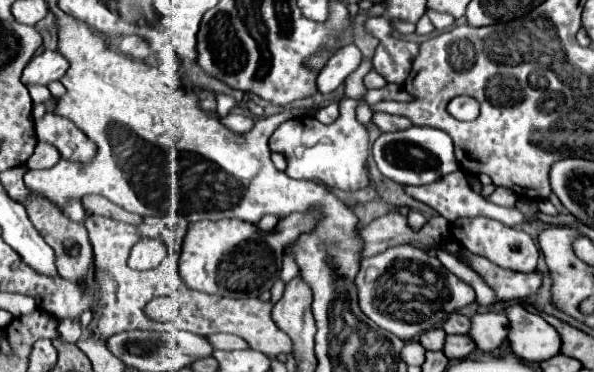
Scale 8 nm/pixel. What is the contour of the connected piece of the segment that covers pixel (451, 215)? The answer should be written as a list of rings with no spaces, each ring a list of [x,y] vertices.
[[[453,172],[451,176],[445,176],[443,180],[435,182],[435,184],[425,184],[425,186],[405,186],[405,192],[409,196],[413,196],[415,200],[435,208],[449,224],[455,222],[457,218],[475,218],[475,216],[485,216],[485,218],[493,218],[493,220],[499,220],[507,226],[519,226],[519,224],[525,224],[529,222],[529,218],[519,210],[519,208],[503,208],[503,206],[497,206],[489,200],[485,200],[483,196],[479,196],[477,192],[473,192],[467,184],[467,178],[465,178],[465,172]]]

